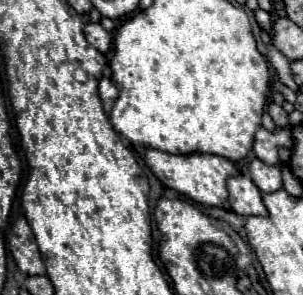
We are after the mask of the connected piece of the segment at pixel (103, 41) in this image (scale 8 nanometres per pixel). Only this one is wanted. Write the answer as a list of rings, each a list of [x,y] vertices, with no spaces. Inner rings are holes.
[[[88,23],[84,27],[84,35],[92,47],[96,47],[100,53],[108,53],[112,45],[112,35],[100,25],[100,23]]]

